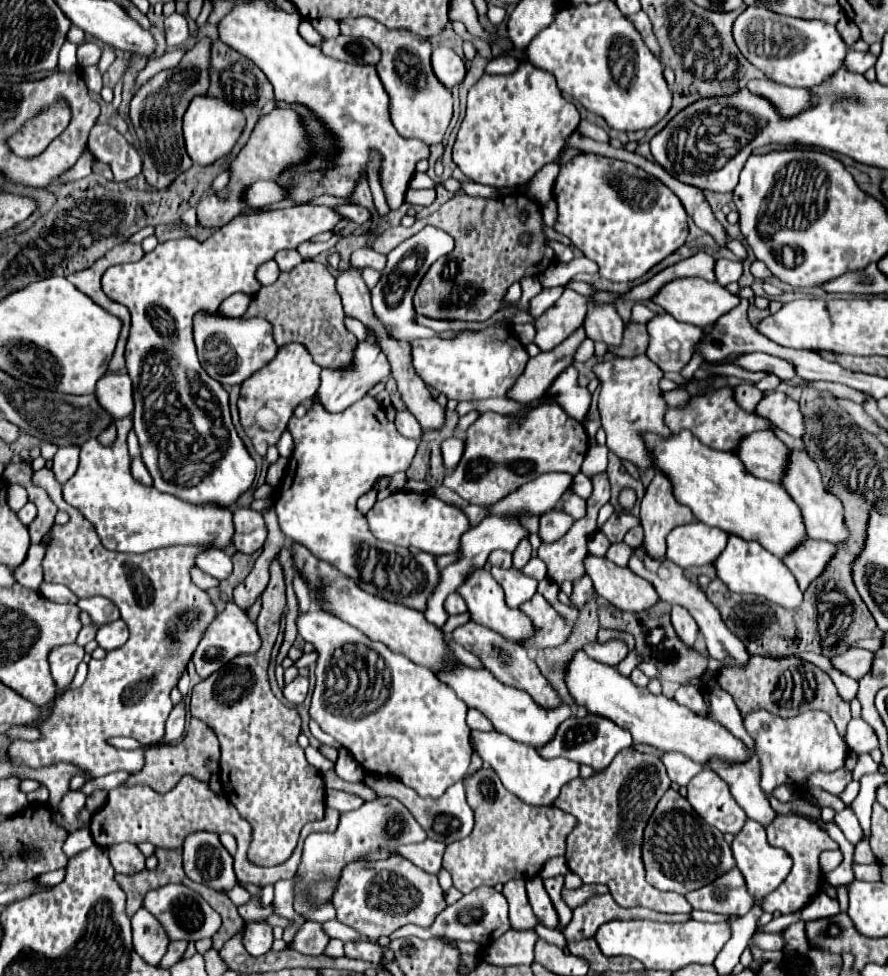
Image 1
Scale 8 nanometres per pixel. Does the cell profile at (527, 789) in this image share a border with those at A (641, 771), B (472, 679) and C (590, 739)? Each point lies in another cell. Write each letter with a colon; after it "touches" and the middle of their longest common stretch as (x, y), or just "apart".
A: touches (561, 789)
B: touches (514, 741)
C: touches (557, 756)

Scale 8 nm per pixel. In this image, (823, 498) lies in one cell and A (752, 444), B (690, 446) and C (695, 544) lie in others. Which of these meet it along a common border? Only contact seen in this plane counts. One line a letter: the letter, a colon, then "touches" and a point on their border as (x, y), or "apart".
A: touches (787, 466)
B: touches (798, 508)
C: apart

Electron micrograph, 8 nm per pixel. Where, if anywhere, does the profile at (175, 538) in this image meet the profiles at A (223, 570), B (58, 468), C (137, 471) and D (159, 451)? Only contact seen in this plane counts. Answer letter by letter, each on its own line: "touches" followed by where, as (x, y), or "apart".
A: touches (215, 547)
B: touches (76, 467)
C: touches (134, 478)
D: touches (189, 502)

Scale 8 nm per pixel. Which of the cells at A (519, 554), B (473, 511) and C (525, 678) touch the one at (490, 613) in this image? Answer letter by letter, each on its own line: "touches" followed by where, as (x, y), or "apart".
A: apart
B: apart
C: touches (495, 631)

